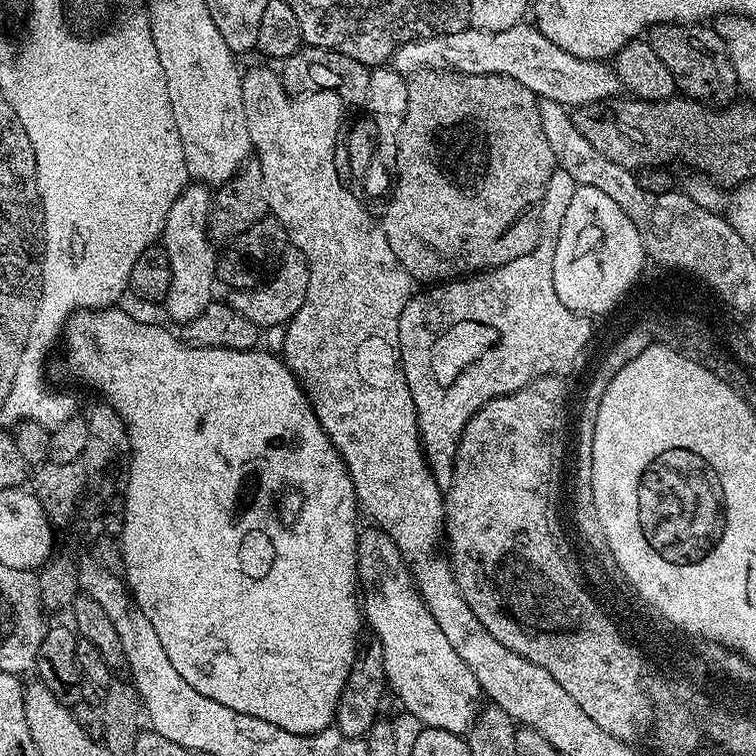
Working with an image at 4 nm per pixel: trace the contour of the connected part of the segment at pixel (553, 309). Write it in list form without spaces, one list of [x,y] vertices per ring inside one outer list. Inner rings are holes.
[[[555,168],[550,174],[550,182],[546,182],[546,194],[542,198],[542,210],[540,211],[540,241],[530,250],[530,254],[522,254],[522,258],[514,258],[514,262],[506,262],[506,266],[489,268],[486,272],[478,272],[471,276],[465,276],[458,280],[441,282],[427,290],[417,291],[412,299],[406,302],[402,310],[402,318],[398,322],[398,342],[400,343],[400,364],[404,367],[404,377],[410,386],[410,394],[414,398],[416,407],[416,417],[420,427],[420,443],[424,446],[424,456],[428,459],[428,466],[432,470],[432,476],[442,486],[447,486],[452,482],[452,467],[456,464],[456,451],[462,438],[462,430],[466,430],[466,422],[482,406],[486,406],[492,400],[497,400],[500,396],[505,396],[511,392],[516,392],[520,388],[526,387],[542,376],[558,376],[571,373],[577,367],[582,353],[587,349],[589,340],[594,333],[593,321],[589,317],[570,310],[562,306],[562,298],[554,290],[554,250],[558,242],[558,234],[562,230],[562,218],[566,214],[566,206],[570,206],[570,198],[574,198],[574,190],[577,185],[566,170]]]

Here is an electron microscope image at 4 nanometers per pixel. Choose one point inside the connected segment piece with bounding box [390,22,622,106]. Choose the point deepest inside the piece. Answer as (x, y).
(523, 53)

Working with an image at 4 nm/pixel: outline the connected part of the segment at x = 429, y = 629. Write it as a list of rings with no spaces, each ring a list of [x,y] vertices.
[[[369,527],[369,532],[361,531],[356,541],[356,574],[358,588],[362,593],[362,616],[370,627],[371,635],[382,642],[384,655],[384,673],[388,679],[388,688],[396,691],[404,708],[425,728],[450,730],[467,733],[478,715],[476,703],[482,700],[482,693],[474,674],[470,674],[470,666],[458,658],[454,646],[450,646],[446,634],[438,630],[438,622],[434,622],[434,614],[428,611],[420,590],[416,586],[412,570],[404,560],[404,555],[390,537],[379,528]]]

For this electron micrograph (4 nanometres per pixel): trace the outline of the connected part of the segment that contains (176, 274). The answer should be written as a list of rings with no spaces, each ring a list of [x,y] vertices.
[[[199,182],[189,183],[187,188],[178,194],[170,214],[166,218],[162,247],[170,258],[170,290],[162,302],[162,308],[177,326],[183,326],[198,318],[208,304],[213,303],[212,291],[218,288],[216,279],[217,249],[208,234],[208,215],[212,212],[212,197],[209,185]]]

